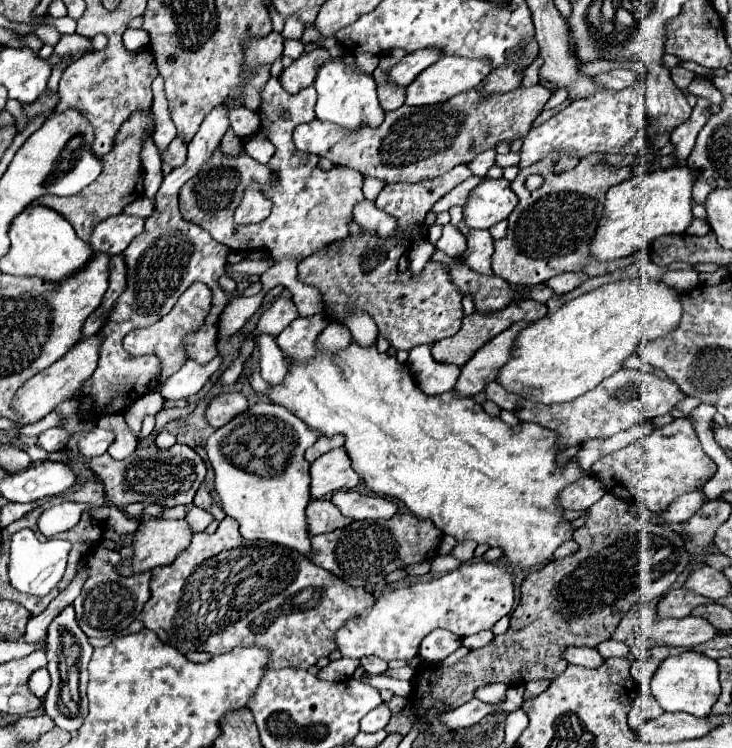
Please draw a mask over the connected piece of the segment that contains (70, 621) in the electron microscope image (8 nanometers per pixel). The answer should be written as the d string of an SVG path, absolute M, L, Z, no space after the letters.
M73 606L65 608L65 612L61 612L49 626L49 634L47 634L47 660L49 660L49 674L51 674L51 688L45 696L43 708L45 714L49 714L55 724L67 732L77 732L85 720L87 714L87 664L91 660L91 644L87 642L87 636L83 634L83 630L79 630L77 622L75 622L75 610Z

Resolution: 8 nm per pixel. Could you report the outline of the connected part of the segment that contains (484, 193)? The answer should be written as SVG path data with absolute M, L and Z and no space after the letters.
M485 178L469 194L463 206L463 220L469 228L487 230L493 224L507 220L507 216L515 206L517 206L517 196L513 194L505 178L499 180Z

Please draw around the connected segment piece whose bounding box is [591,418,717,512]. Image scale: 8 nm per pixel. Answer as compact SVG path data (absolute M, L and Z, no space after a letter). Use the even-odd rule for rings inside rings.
M677 418L653 430L649 436L599 458L591 466L591 474L603 482L609 494L631 504L635 502L651 512L665 510L681 494L701 490L715 470L715 462L701 450L699 438L685 418Z

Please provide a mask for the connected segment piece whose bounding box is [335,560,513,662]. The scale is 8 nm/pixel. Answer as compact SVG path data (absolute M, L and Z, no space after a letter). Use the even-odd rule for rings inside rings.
M487 560L465 562L439 578L389 590L377 598L369 610L349 618L335 632L335 644L347 658L379 656L385 662L411 660L419 654L419 644L431 630L443 628L459 638L491 630L497 620L511 612L511 600L513 572L507 564Z

